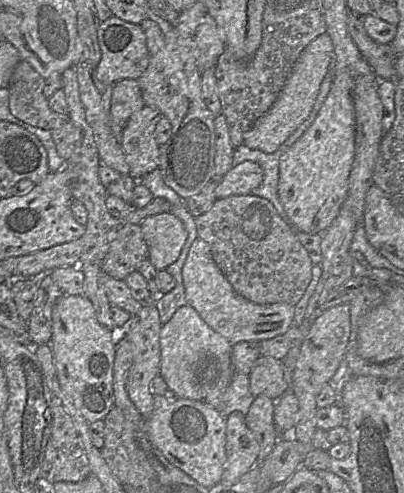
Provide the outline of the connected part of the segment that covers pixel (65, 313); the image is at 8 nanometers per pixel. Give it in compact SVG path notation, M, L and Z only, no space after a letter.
M63 294L57 300L52 314L49 345L62 392L62 405L73 418L82 416L92 424L104 419L115 407L116 336L116 330L108 329L98 321L94 306L86 296Z

